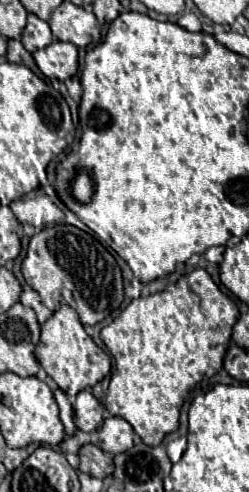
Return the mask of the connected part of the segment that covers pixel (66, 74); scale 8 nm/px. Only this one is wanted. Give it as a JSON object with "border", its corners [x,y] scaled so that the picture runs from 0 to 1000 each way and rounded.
{"border":[[[213,83],[205,91],[141,104],[133,120],[165,148],[197,161],[261,165],[309,144],[309,96],[293,87]]]}

